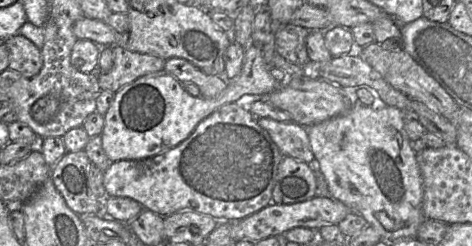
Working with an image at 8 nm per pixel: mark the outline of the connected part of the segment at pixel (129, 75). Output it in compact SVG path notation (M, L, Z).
M113 46L114 63L108 72L96 71L101 90L117 92L136 79L164 72L165 60L159 56L129 51L121 46Z

